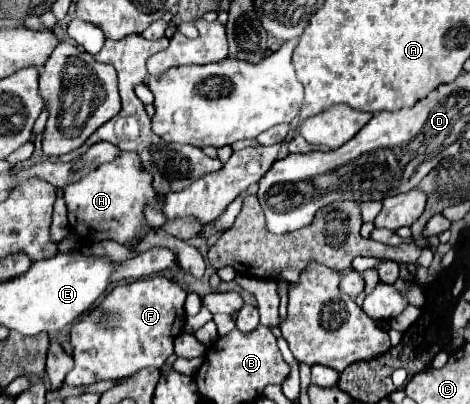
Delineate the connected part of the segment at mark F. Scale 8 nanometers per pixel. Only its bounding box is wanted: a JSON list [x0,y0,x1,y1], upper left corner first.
[65,277,187,385]

